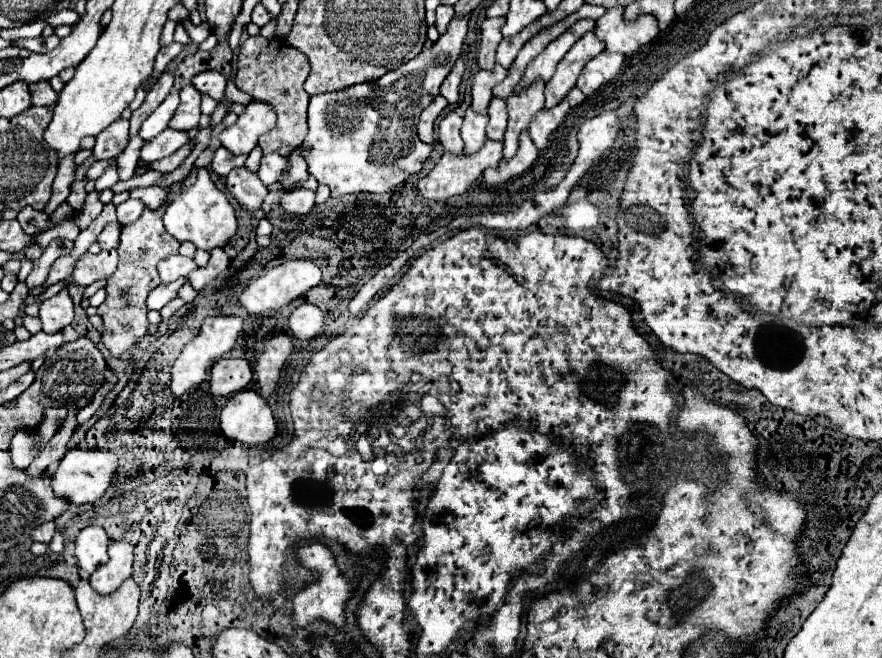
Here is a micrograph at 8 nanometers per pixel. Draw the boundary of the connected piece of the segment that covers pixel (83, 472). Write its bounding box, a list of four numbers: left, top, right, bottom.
[51,448,119,504]

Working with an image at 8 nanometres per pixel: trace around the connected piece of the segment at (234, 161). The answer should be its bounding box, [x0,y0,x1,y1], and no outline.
[211,148,247,176]

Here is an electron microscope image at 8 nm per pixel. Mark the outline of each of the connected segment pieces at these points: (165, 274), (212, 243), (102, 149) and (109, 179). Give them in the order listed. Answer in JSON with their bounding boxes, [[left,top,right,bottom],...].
[[159,256,197,284],[163,170,237,254],[93,118,129,160],[95,168,119,192]]

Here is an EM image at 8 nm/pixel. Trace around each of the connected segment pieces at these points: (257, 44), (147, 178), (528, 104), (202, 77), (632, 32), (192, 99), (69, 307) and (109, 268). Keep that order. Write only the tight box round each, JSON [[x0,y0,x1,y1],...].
[[235,34,309,156],[111,171,167,194],[503,80,545,158],[191,70,227,102],[595,8,657,56],[169,86,201,130],[39,288,73,334],[71,250,117,286]]

